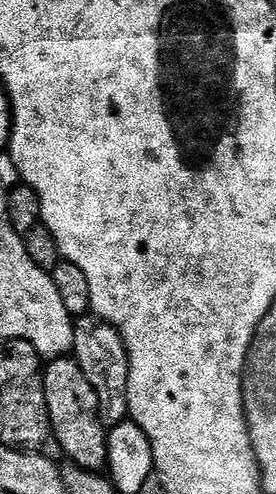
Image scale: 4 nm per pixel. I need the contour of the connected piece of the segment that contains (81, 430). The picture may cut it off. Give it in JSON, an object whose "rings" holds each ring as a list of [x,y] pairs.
{"rings":[[[75,357],[53,358],[43,367],[46,408],[52,425],[50,434],[73,466],[87,470],[103,471],[108,464],[108,436],[106,427],[100,421],[100,401],[86,380],[86,372],[76,362]]]}

